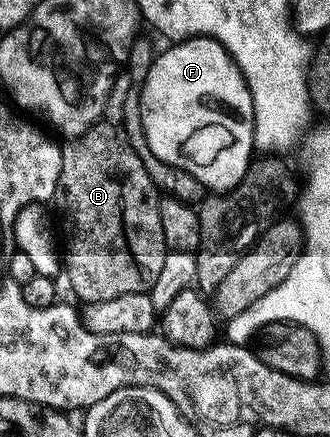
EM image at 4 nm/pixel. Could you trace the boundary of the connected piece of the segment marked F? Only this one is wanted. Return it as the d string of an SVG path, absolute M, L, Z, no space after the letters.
M191 36L174 43L172 46L174 48L169 48L166 52L158 51L154 55L151 70L147 74L145 83L141 85L141 121L147 138L147 146L151 150L151 154L155 154L163 162L167 162L179 170L187 170L187 174L199 178L201 185L210 193L232 193L244 181L245 174L251 166L249 159L252 158L253 152L255 153L253 142L253 99L251 98L251 90L245 81L245 75L241 73L239 66L233 61L229 51L218 40L213 40L210 36Z

